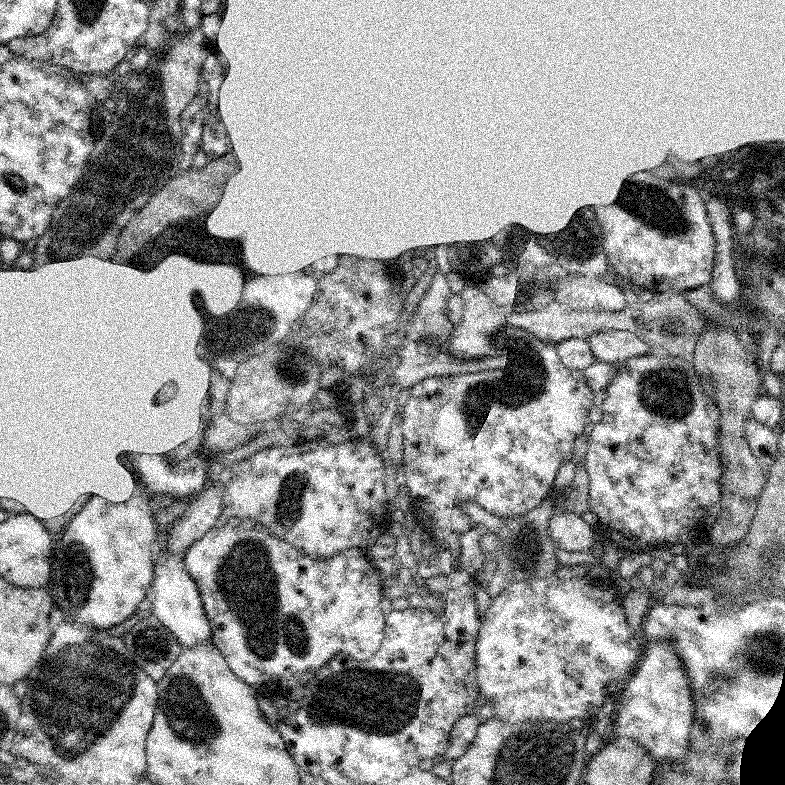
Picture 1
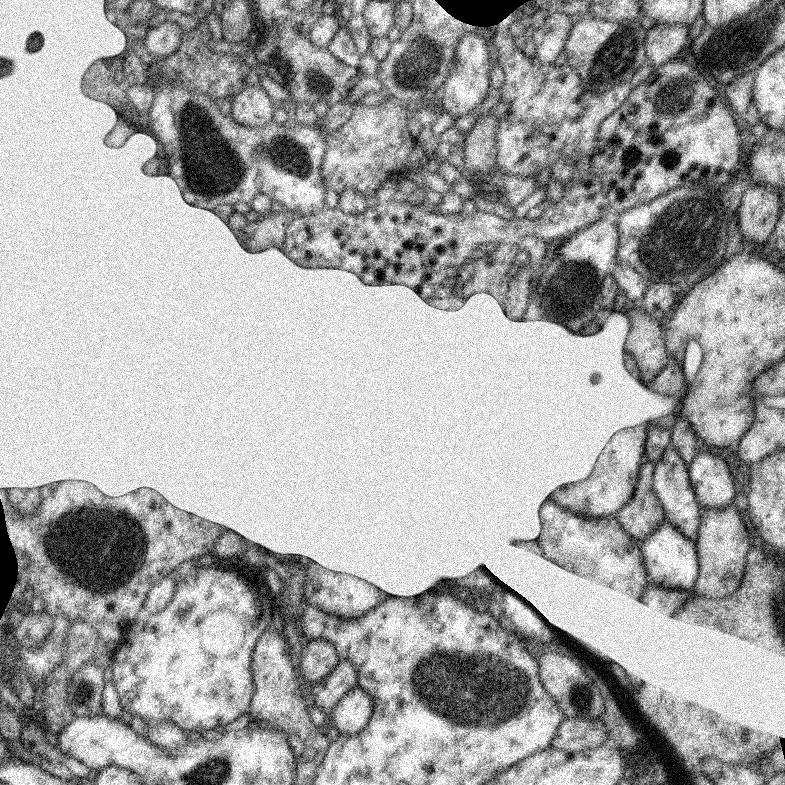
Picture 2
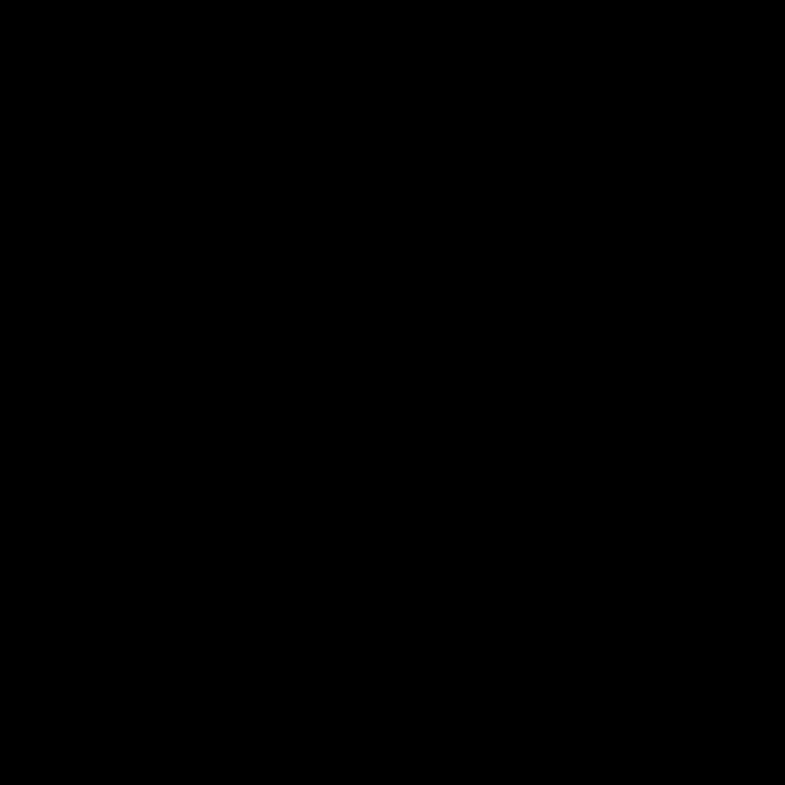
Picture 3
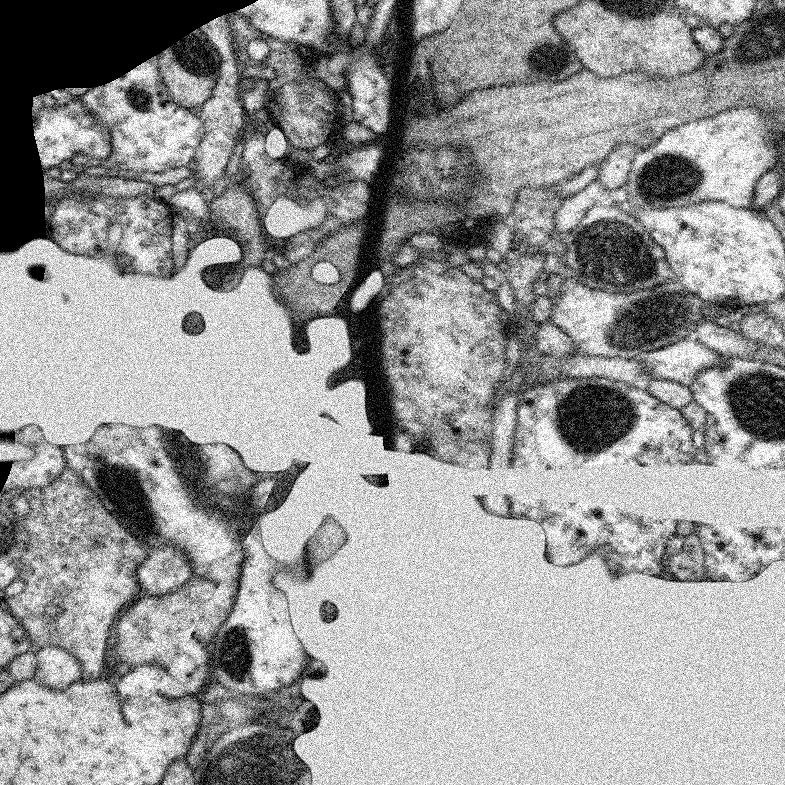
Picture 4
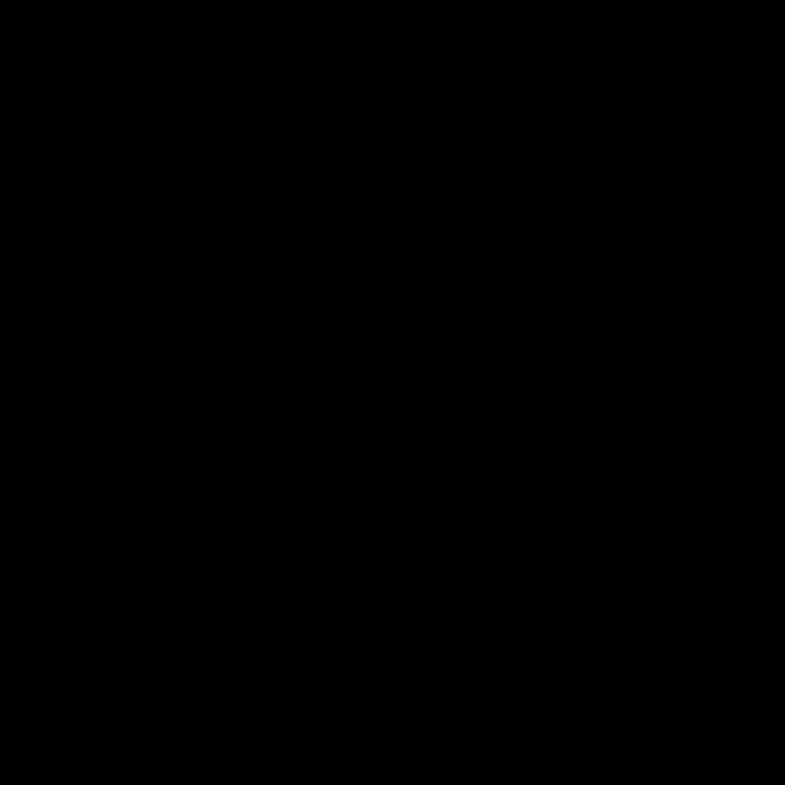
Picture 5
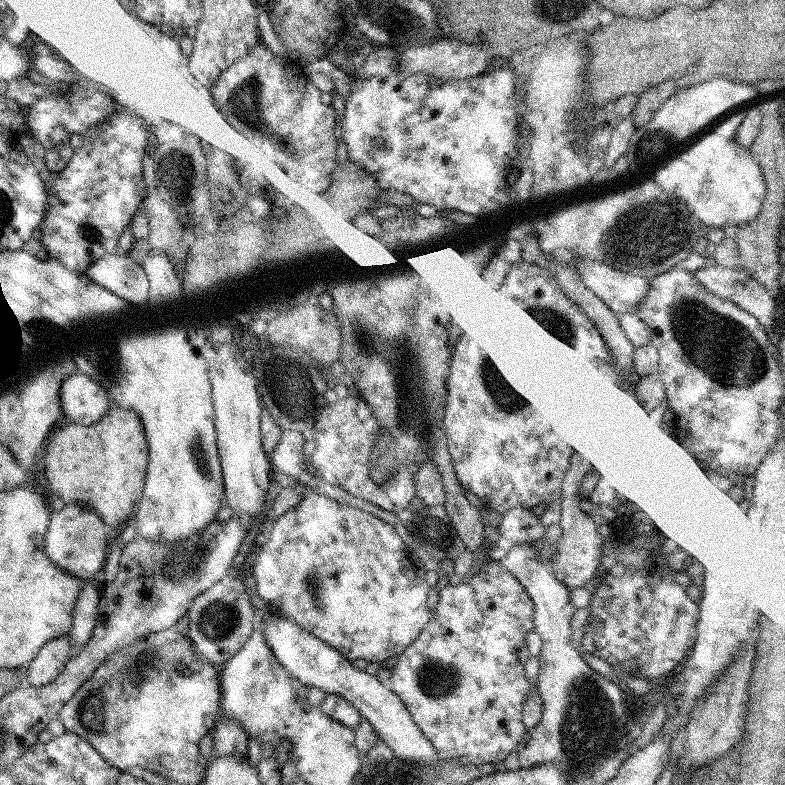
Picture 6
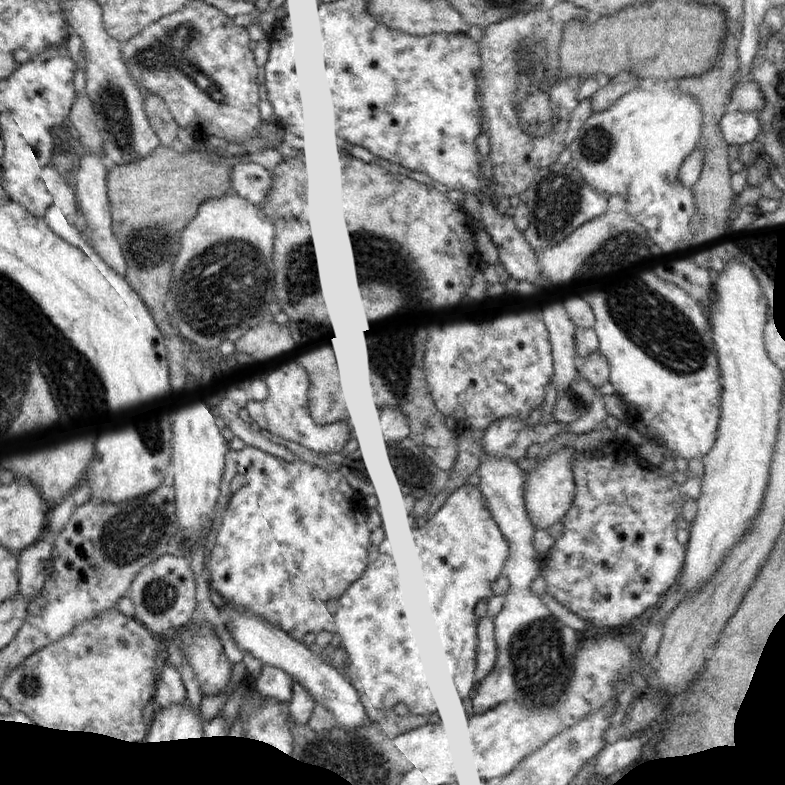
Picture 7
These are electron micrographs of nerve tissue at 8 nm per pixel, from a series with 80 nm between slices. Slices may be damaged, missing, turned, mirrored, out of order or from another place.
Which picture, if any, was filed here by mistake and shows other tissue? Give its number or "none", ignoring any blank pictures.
2

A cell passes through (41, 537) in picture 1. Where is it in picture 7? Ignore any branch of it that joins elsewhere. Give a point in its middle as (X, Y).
(18, 516)

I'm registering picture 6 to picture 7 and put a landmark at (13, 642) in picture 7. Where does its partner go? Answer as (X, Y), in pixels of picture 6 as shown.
(70, 669)

